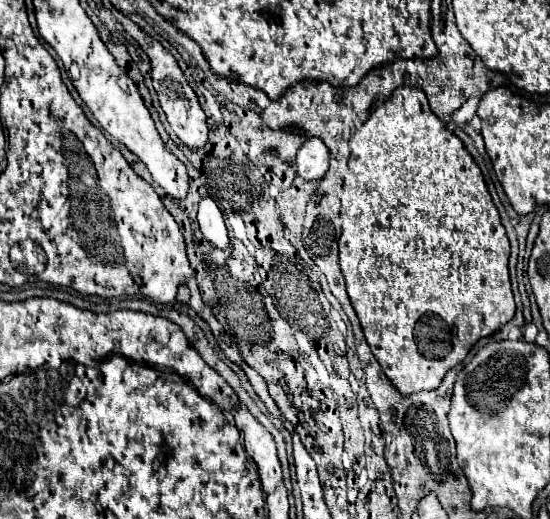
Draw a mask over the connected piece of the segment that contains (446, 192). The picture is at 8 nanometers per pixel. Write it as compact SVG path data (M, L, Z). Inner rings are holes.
M400 86L392 92L392 96L376 108L376 112L352 134L350 140L350 158L348 158L348 172L344 176L344 188L342 188L342 234L338 240L340 248L340 270L346 278L346 290L352 300L352 306L360 318L360 324L364 328L366 340L372 348L372 354L376 356L378 364L382 366L384 374L394 382L402 394L412 394L420 390L434 390L440 386L446 372L460 364L466 354L470 352L472 344L478 338L490 336L496 330L500 330L508 320L512 320L516 312L516 304L512 298L510 288L510 276L508 276L508 256L510 256L510 242L506 236L506 230L500 222L498 210L492 202L492 196L486 188L484 176L474 162L474 158L468 154L464 144L458 136L454 136L440 118L434 116L434 112L428 106L426 94L418 88Z

